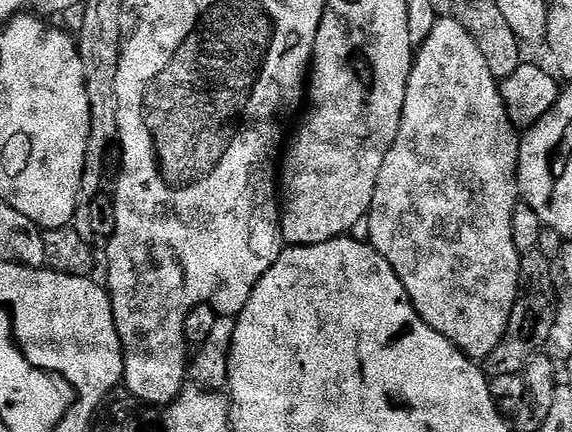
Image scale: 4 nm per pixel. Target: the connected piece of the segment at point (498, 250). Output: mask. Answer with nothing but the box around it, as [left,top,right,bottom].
[367,18,522,362]

